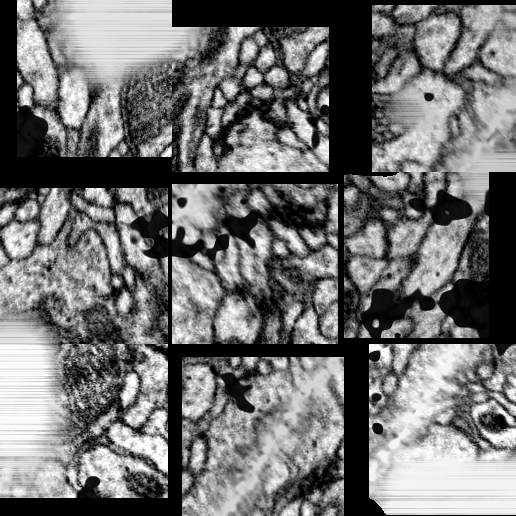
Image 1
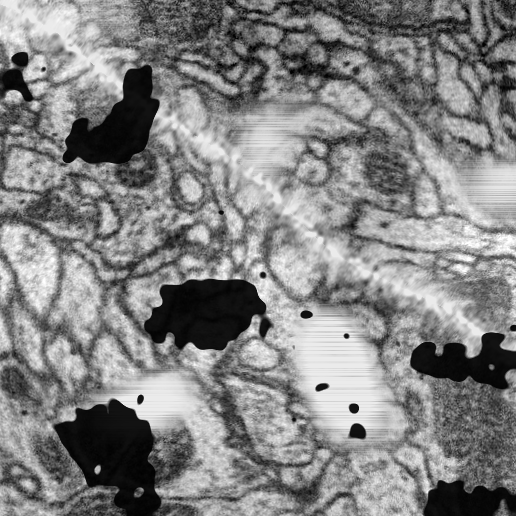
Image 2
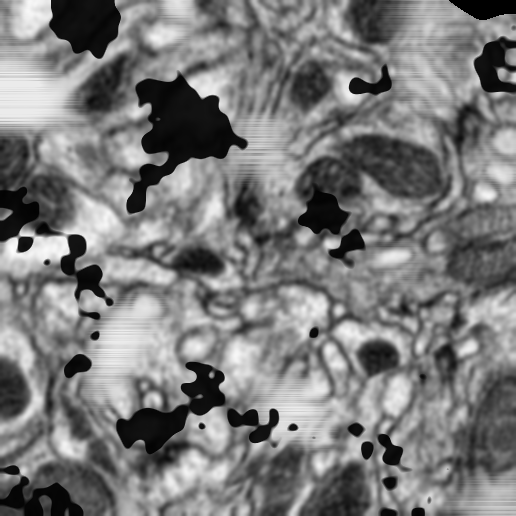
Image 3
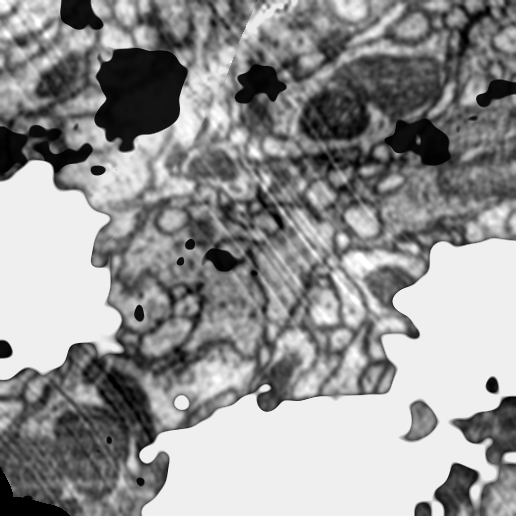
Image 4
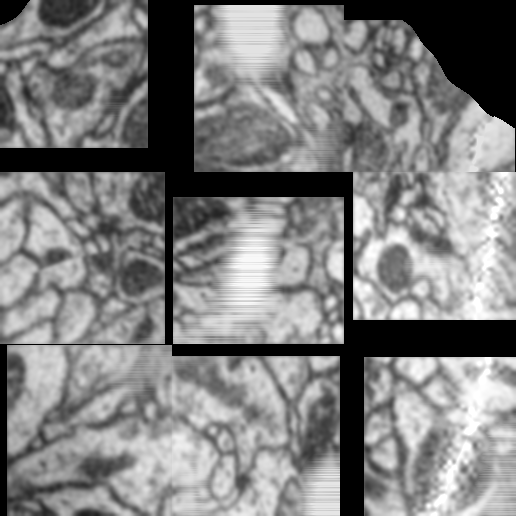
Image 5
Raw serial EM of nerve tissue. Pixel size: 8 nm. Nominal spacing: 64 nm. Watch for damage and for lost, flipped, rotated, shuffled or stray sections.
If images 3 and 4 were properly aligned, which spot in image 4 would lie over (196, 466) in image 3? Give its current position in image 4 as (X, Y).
(229, 362)

